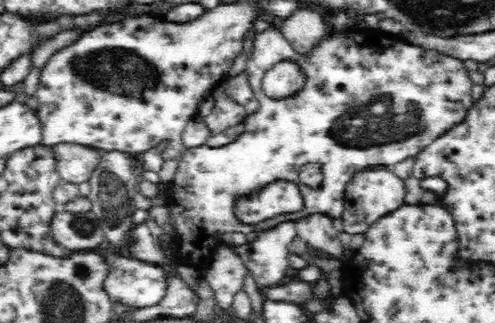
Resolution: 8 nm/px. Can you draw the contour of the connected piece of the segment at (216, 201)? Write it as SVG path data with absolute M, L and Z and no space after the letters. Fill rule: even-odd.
M278 26L255 33L252 50L246 60L247 81L253 96L258 99L259 108L253 114L246 115L243 123L245 129L240 136L224 146L200 144L186 148L176 166L174 178L167 183L164 196L168 208L170 236L166 248L162 248L166 230L148 216L144 222L134 224L127 232L126 250L123 252L143 264L151 264L163 270L166 286L172 276L178 274L178 266L185 265L203 272L209 266L209 258L219 245L218 234L230 232L266 231L275 225L288 221L297 221L309 214L320 212L336 219L343 211L343 192L346 183L356 171L364 170L370 165L392 165L414 157L418 151L430 146L433 138L447 131L454 123L460 122L474 103L470 80L463 61L437 50L428 50L422 46L410 45L406 40L376 40L354 30L332 32L314 48L308 56L298 54L280 32ZM293 61L305 76L302 88L284 98L270 98L261 87L264 72L275 62ZM307 162L318 162L322 165L323 180L320 186L310 188L298 178L298 169ZM278 180L294 182L302 191L304 204L302 210L288 214L278 214L259 223L244 223L236 217L234 206L240 198L250 198L260 194L268 184Z

